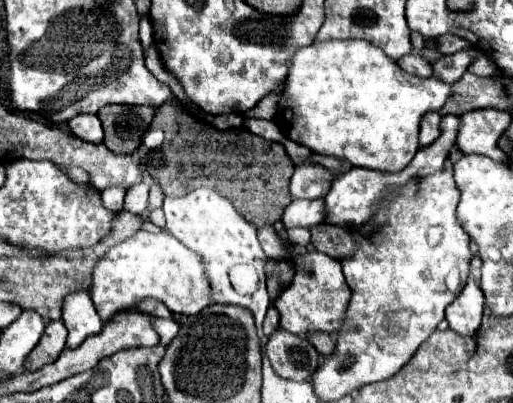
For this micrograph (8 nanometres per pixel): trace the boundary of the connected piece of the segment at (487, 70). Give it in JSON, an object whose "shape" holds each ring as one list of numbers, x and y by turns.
{"shape":[[482,54,482,58,478,58,476,62,472,62,472,66,468,68,470,72,474,72,476,76,490,76,490,74,496,74,496,64,492,62,492,58,488,58,488,56,484,56]]}

